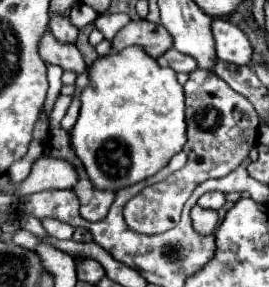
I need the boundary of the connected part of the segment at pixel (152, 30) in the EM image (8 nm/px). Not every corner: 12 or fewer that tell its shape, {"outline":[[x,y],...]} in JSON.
{"outline":[[130,21],[112,39],[116,51],[144,47],[156,59],[172,47],[160,23]]}

